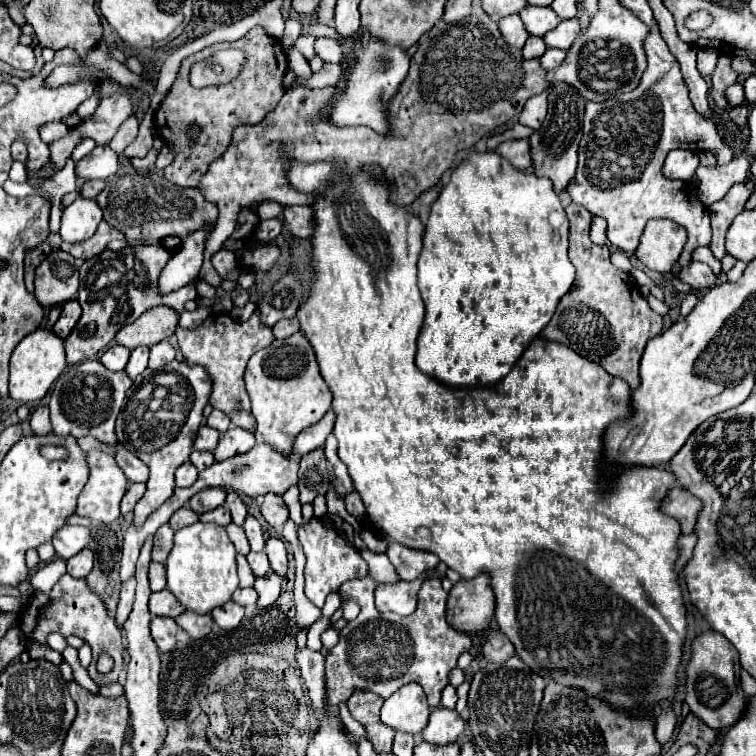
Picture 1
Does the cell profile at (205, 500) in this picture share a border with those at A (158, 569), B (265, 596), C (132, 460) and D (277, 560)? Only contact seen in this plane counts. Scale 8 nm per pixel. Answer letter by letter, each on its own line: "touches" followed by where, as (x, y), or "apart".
A: apart
B: apart
C: apart
D: apart

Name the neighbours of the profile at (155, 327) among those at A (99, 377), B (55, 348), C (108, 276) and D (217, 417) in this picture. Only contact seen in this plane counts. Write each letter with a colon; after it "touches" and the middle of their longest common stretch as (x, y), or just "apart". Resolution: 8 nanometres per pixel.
A: apart
B: apart
C: touches (142, 313)
D: apart

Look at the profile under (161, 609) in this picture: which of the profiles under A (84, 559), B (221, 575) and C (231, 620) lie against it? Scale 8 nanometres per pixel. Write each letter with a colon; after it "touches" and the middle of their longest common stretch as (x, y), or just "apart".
A: apart
B: touches (176, 598)
C: apart

